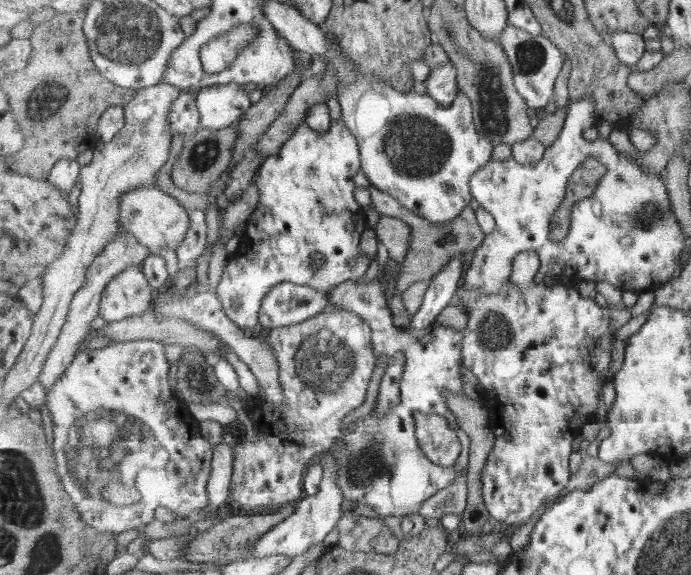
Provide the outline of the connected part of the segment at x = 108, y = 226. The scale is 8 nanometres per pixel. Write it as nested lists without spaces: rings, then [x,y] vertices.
[[[157,84],[155,86],[137,89],[136,96],[124,107],[126,125],[120,130],[120,134],[107,144],[99,144],[93,150],[93,159],[82,168],[80,176],[80,196],[78,197],[79,212],[78,225],[69,237],[64,253],[48,268],[44,276],[44,303],[41,310],[36,313],[32,335],[25,345],[24,351],[17,359],[15,366],[5,377],[2,398],[4,405],[15,402],[22,396],[22,392],[33,386],[42,374],[49,353],[61,336],[63,327],[68,319],[72,300],[76,292],[85,284],[88,268],[99,256],[100,252],[120,235],[119,208],[121,196],[141,188],[142,186],[157,186],[159,171],[169,162],[172,153],[174,136],[170,132],[171,123],[168,117],[173,103],[181,96],[182,88],[173,85]]]

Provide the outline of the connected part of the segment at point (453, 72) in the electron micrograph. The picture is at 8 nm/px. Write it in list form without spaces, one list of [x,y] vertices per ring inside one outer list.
[[[451,62],[431,69],[429,81],[425,81],[427,94],[440,101],[441,105],[453,105],[460,92],[458,76],[457,68]]]

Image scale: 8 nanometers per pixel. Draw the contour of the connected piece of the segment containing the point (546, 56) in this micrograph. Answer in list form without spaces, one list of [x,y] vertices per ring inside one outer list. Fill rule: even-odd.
[[[511,25],[502,32],[499,41],[508,53],[508,61],[513,66],[517,90],[525,97],[532,112],[542,114],[543,107],[552,101],[555,80],[563,70],[565,54],[561,52],[559,45],[544,34],[535,36],[525,29]]]

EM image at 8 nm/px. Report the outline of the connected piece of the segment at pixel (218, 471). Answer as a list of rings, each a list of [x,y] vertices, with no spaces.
[[[221,442],[214,447],[212,476],[208,483],[210,503],[207,510],[222,508],[226,500],[232,495],[230,485],[233,472],[233,450],[227,442]]]

